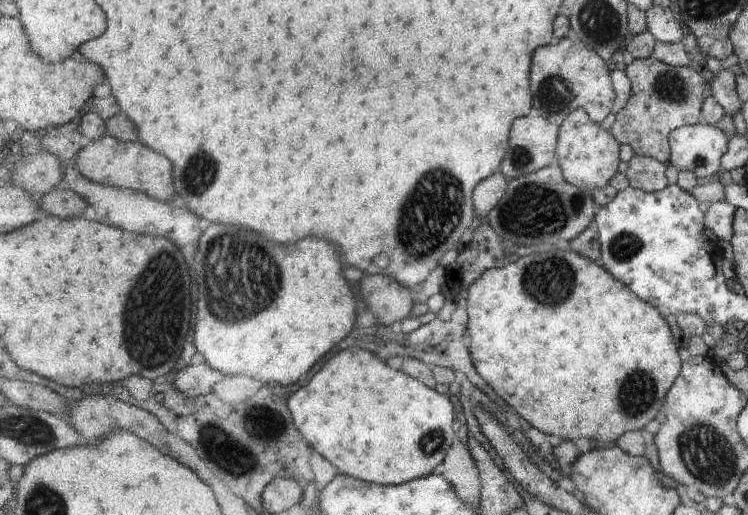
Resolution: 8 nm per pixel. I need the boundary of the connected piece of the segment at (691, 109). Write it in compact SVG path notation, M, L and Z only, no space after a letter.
M652 57L634 59L628 66L622 67L622 70L630 83L629 98L623 108L614 115L615 121L609 132L619 144L627 144L633 155L653 158L665 166L670 156L668 135L681 126L702 123L700 107L704 98L703 89L707 86L706 74L696 68L671 67Z

